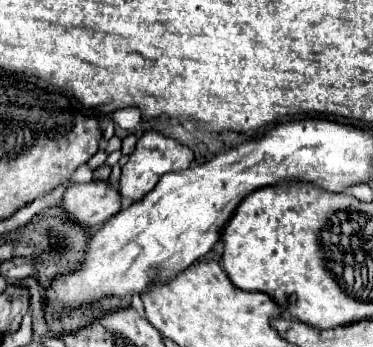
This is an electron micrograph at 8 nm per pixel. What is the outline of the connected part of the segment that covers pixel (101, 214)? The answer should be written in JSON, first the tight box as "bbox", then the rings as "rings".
{"bbox":[60,182,120,230],"rings":[[[108,182],[72,184],[66,188],[60,210],[70,222],[94,230],[120,210],[120,194]]]}

